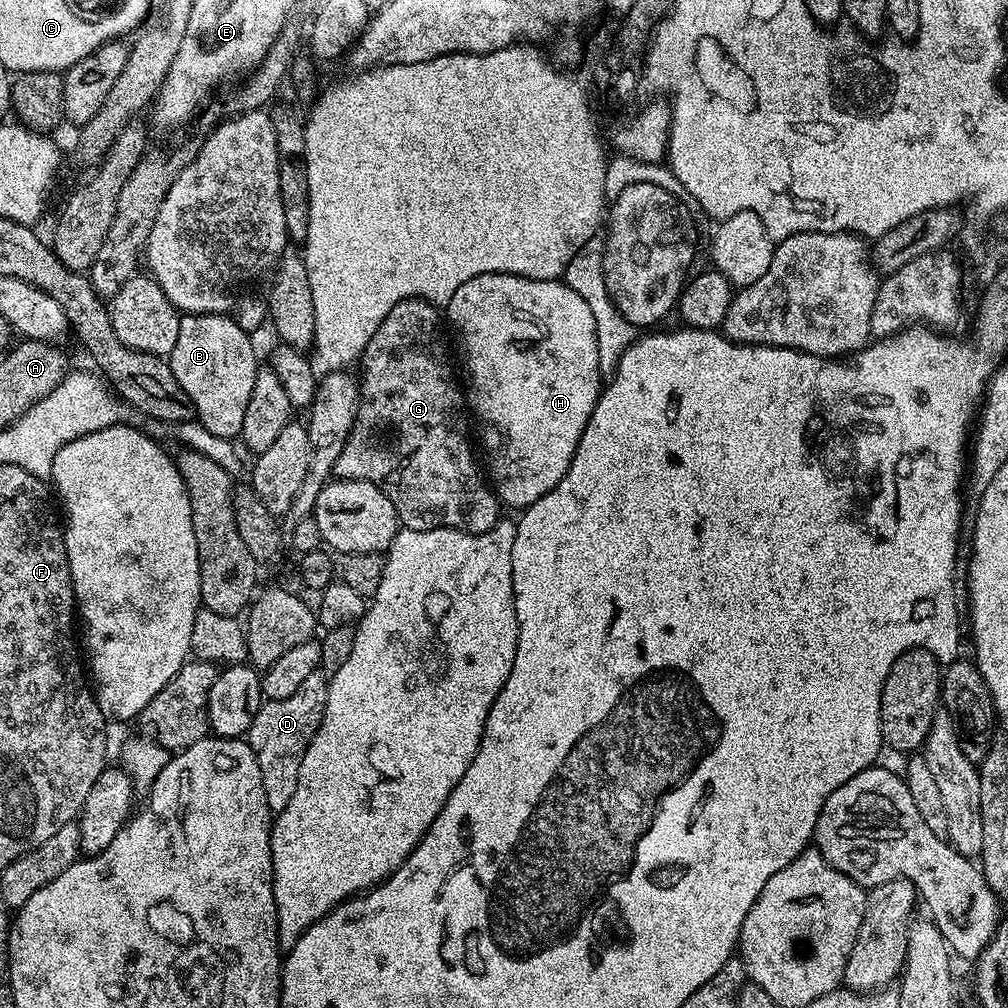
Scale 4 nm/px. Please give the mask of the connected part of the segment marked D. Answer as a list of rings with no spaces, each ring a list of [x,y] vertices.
[[[320,670],[310,674],[310,678],[306,678],[300,689],[290,694],[290,698],[261,704],[250,726],[246,739],[258,758],[258,766],[262,770],[262,790],[266,790],[268,810],[273,814],[286,810],[286,806],[290,806],[290,798],[294,798],[302,758],[324,717],[328,681],[329,677]]]

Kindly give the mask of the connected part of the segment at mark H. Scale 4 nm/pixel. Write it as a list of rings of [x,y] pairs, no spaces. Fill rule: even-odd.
[[[486,273],[478,274],[459,286],[450,302],[446,305],[446,320],[452,323],[452,328],[456,332],[461,332],[464,337],[460,340],[460,348],[464,351],[464,360],[468,363],[468,372],[472,375],[472,396],[470,392],[470,412],[480,419],[480,424],[484,427],[484,452],[490,459],[496,460],[492,464],[492,476],[494,481],[494,491],[500,497],[501,505],[508,504],[515,510],[529,508],[542,494],[554,490],[558,482],[570,470],[570,462],[576,453],[576,447],[580,445],[582,430],[586,430],[586,422],[594,410],[602,391],[602,375],[599,370],[598,340],[595,338],[594,317],[590,312],[590,307],[586,306],[586,301],[580,294],[564,283],[563,279],[538,281],[531,280],[524,276],[515,276],[512,273]]]

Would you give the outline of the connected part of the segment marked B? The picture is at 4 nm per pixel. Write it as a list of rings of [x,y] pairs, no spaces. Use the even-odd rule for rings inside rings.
[[[184,314],[178,326],[178,342],[174,342],[174,350],[166,357],[174,378],[178,378],[178,386],[190,398],[195,419],[210,434],[218,434],[218,438],[232,440],[240,436],[242,418],[246,418],[246,406],[258,371],[252,340],[231,315]]]

